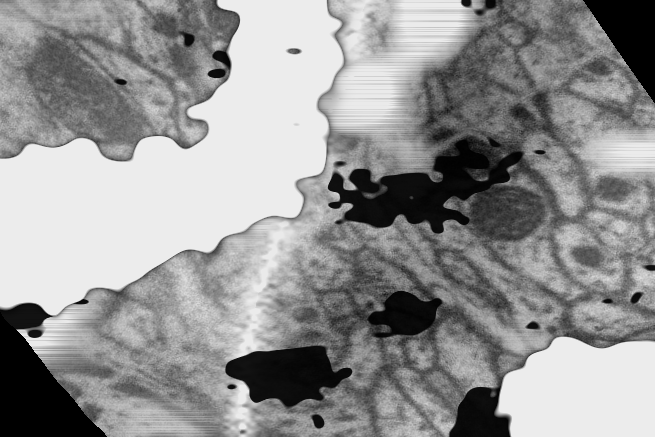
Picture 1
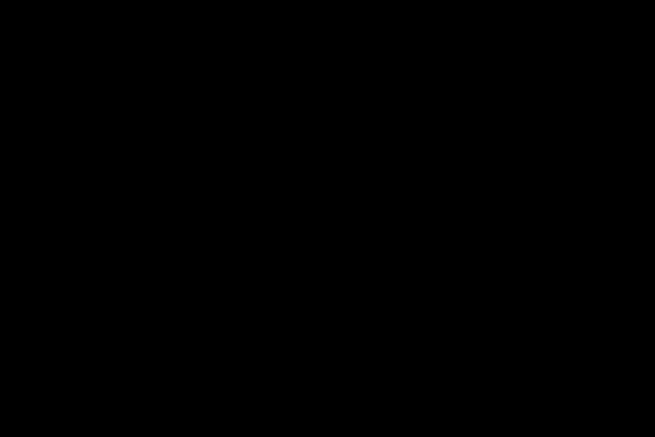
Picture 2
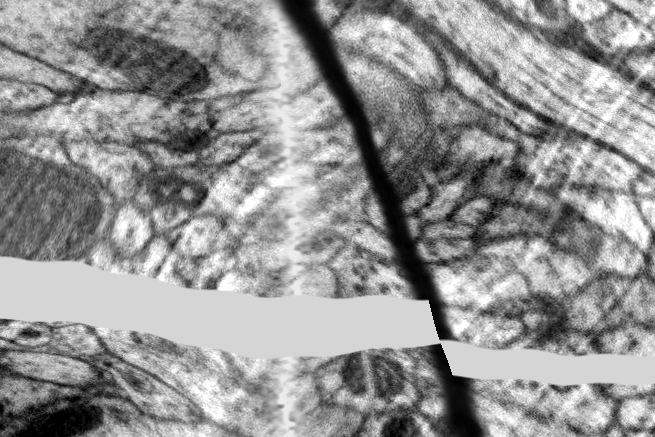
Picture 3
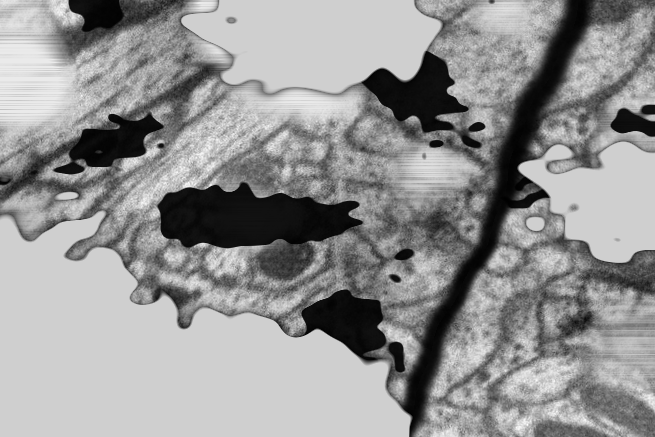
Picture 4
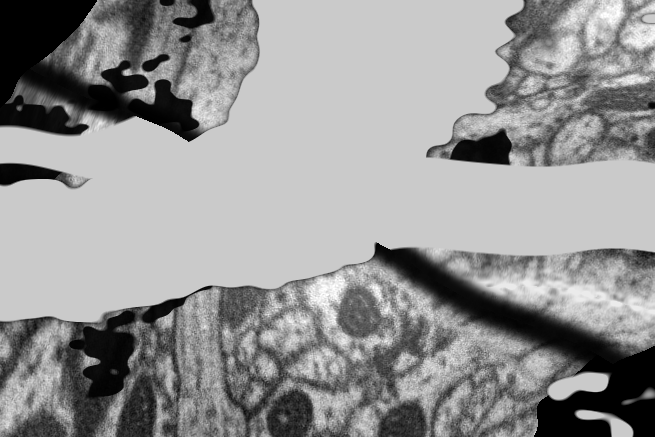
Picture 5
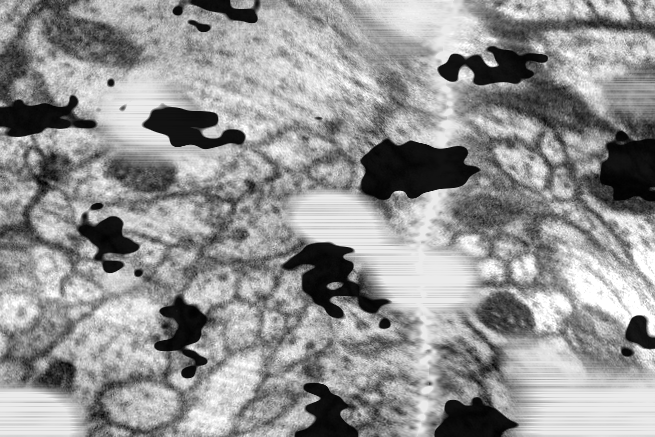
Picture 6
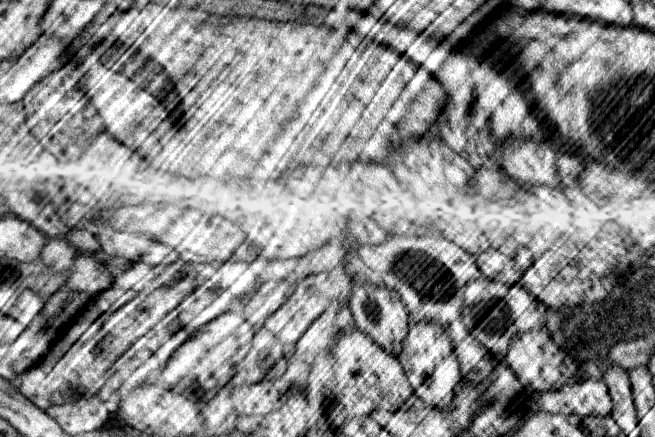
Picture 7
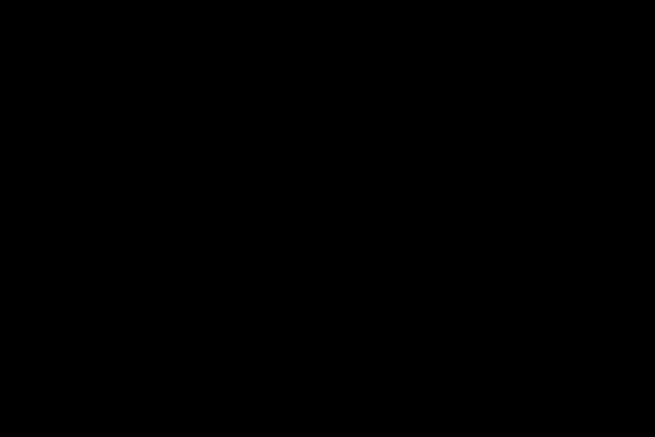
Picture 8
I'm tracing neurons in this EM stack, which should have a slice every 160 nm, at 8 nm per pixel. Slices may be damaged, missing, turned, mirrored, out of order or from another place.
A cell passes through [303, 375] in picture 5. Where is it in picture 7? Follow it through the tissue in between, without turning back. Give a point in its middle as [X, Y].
[430, 367]

